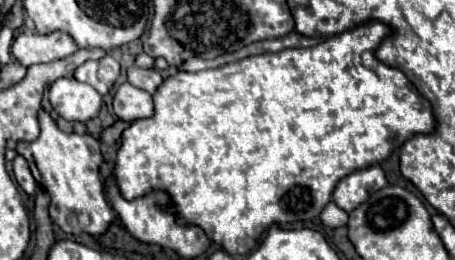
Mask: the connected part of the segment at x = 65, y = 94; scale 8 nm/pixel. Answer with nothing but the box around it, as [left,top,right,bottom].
[49,76,101,122]

